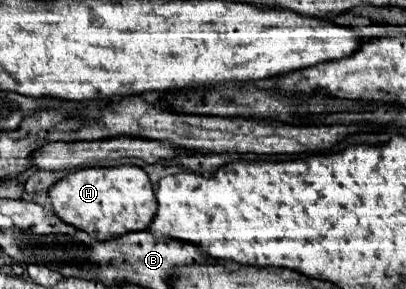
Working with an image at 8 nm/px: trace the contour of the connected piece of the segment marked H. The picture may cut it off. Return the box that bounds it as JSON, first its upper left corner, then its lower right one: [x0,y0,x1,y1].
[49,167,157,241]

